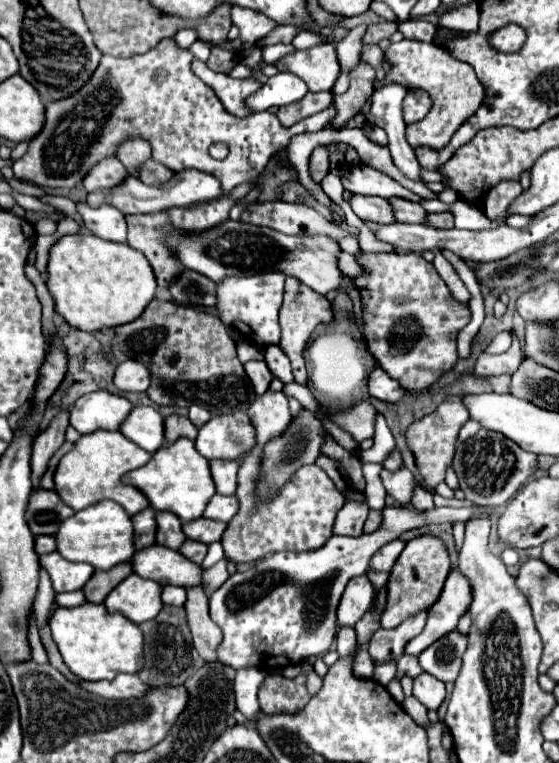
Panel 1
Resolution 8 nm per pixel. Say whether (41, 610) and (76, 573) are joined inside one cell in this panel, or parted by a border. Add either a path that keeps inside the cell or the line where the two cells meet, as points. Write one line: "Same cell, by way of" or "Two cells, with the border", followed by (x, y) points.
Two cells, with the border (40, 567), (43, 567), (48, 572), (48, 575), (50, 576), (52, 582), (52, 587), (55, 589), (56, 593)

